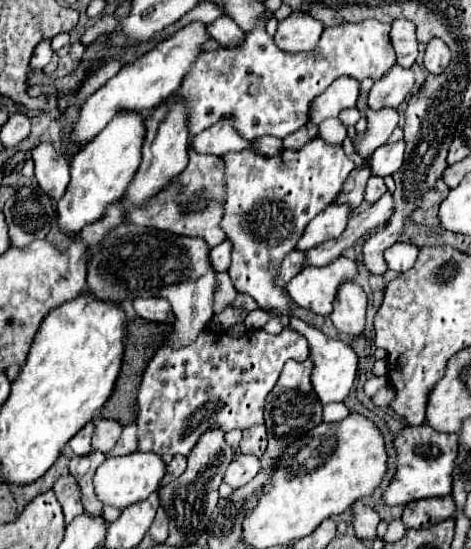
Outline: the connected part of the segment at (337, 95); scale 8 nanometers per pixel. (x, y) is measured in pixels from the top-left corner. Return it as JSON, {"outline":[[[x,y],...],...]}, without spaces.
{"outline":[[[348,76],[338,78],[310,104],[310,120],[314,124],[320,124],[326,118],[336,118],[346,108],[354,108],[358,100],[358,90],[358,80],[350,80]]]}

